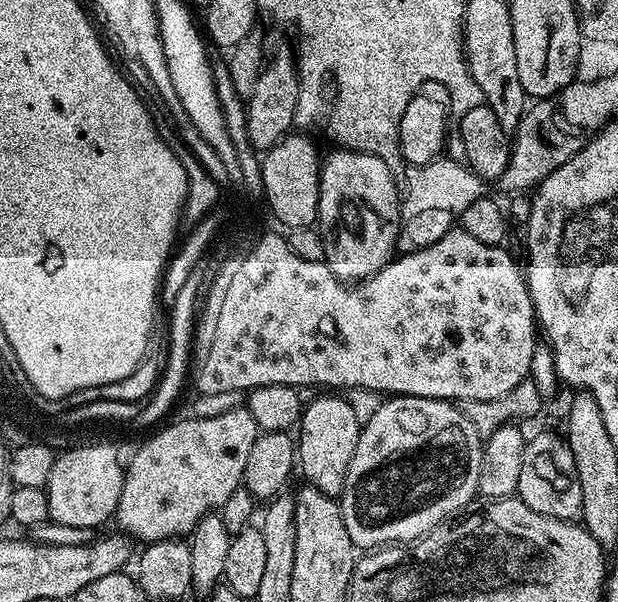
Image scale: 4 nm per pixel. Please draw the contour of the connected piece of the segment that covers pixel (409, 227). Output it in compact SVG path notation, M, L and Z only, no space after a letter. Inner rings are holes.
M437 157L429 163L413 166L408 184L402 187L400 204L400 236L396 239L401 252L417 251L426 245L434 245L447 231L453 230L460 215L475 199L481 198L482 180L459 158Z

